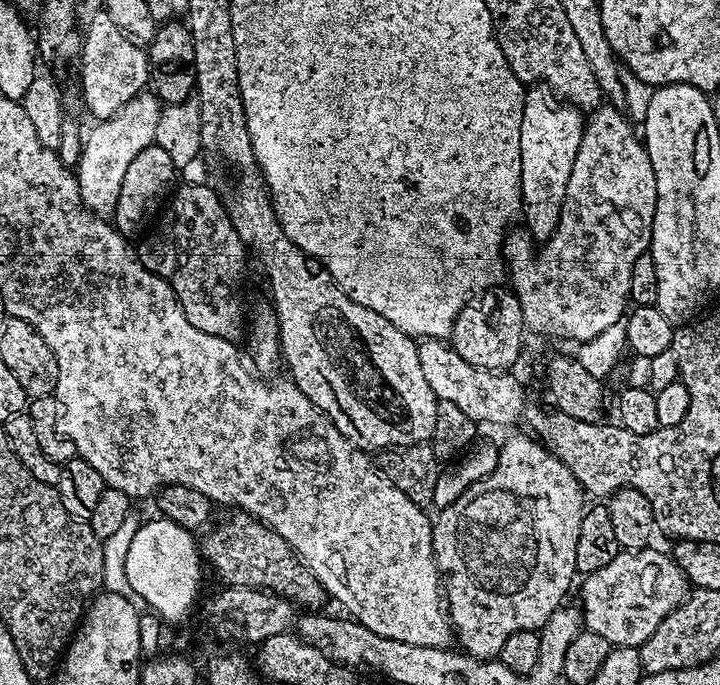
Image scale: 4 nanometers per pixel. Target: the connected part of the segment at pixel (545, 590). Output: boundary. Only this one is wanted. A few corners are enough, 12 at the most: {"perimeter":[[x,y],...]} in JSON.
{"perimeter":[[531,435],[439,509],[455,643],[481,662],[577,575],[584,487]]}

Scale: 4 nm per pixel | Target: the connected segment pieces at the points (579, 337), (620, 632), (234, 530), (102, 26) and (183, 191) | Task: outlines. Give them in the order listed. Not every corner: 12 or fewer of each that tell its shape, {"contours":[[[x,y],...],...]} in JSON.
{"contours":[[[604,102],[536,256],[502,255],[529,333],[583,342],[626,316],[658,186]],[[656,546],[578,584],[583,627],[639,648],[690,592]],[[237,511],[198,547],[221,585],[320,610],[324,587],[286,538]],[[97,10],[83,27],[80,95],[93,121],[150,84],[147,51]],[[180,186],[138,244],[190,326],[239,341],[244,243]]]}

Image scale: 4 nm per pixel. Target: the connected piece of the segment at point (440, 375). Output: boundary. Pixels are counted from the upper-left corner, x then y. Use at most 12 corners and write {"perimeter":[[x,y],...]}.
{"perimeter":[[421,339],[437,401],[477,425],[512,424],[528,396],[511,371],[470,366],[451,343]]}

